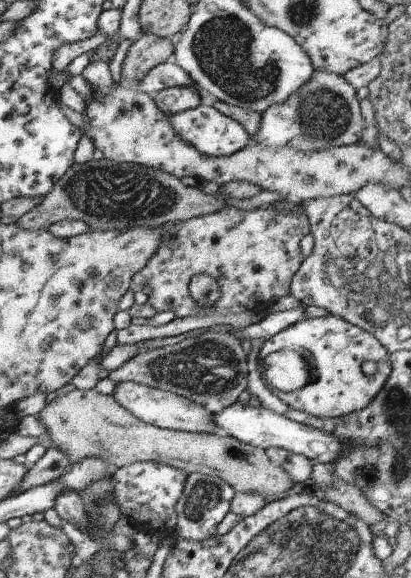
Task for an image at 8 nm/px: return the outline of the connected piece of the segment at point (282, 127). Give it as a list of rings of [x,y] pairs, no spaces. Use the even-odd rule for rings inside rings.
[[[315,70],[310,81],[303,87],[297,88],[284,103],[268,107],[260,117],[260,129],[256,135],[249,137],[249,143],[260,143],[264,147],[292,147],[295,150],[322,151],[335,146],[354,145],[362,137],[364,131],[364,119],[361,115],[361,108],[356,99],[356,90],[336,73]]]

